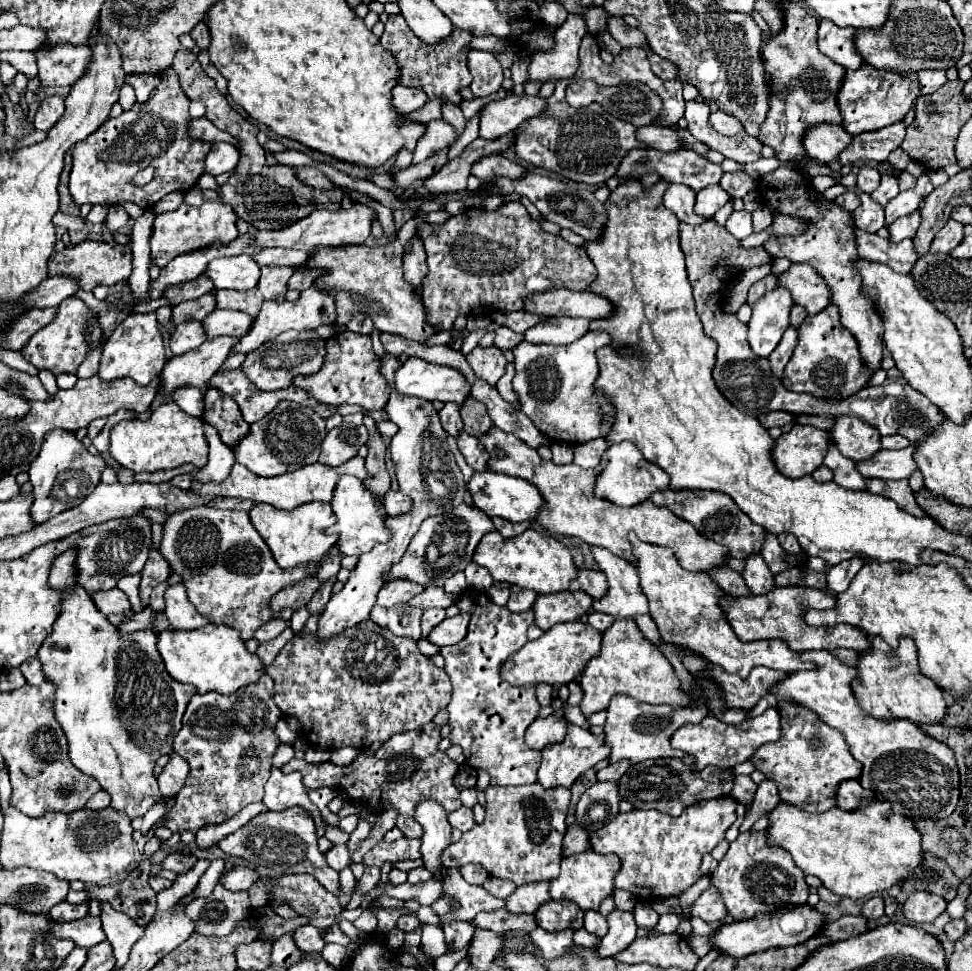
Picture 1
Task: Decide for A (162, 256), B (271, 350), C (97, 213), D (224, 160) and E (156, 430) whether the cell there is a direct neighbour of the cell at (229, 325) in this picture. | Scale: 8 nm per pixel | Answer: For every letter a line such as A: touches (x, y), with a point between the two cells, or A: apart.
A: apart
B: apart
C: apart
D: apart
E: apart

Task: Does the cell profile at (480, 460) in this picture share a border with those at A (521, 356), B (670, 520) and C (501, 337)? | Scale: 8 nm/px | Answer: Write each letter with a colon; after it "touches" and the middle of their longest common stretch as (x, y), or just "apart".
A: apart
B: touches (485, 449)
C: apart

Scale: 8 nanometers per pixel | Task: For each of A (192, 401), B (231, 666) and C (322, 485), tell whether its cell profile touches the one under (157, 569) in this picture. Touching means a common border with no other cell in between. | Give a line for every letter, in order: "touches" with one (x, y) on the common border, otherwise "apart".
A: apart
B: apart
C: apart

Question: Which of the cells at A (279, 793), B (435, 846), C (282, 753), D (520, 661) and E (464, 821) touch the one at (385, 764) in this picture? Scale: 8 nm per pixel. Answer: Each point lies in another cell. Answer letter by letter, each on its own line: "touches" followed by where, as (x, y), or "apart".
A: touches (298, 772)
B: touches (416, 805)
C: touches (286, 761)
D: apart
E: touches (454, 809)

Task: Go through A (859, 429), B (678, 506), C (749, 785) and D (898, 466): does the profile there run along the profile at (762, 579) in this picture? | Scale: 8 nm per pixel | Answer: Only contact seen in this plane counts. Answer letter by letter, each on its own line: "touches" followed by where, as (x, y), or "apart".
A: apart
B: touches (750, 553)
C: apart
D: apart

